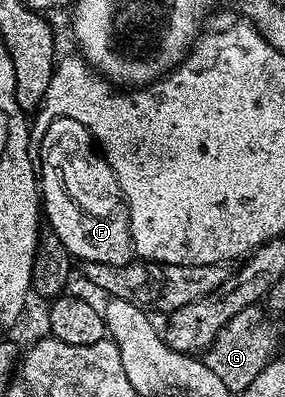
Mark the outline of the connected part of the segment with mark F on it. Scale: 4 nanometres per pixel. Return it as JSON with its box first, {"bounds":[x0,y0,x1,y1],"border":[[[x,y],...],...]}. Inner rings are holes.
{"bounds":[38,116,133,266],"border":[[[65,116],[50,122],[46,134],[40,139],[38,179],[47,227],[54,229],[58,238],[62,238],[62,246],[66,246],[71,256],[80,262],[102,262],[110,266],[133,263],[132,231],[124,191],[120,189],[114,170],[94,143],[92,133],[82,126],[82,122],[74,122],[74,118]]]}

